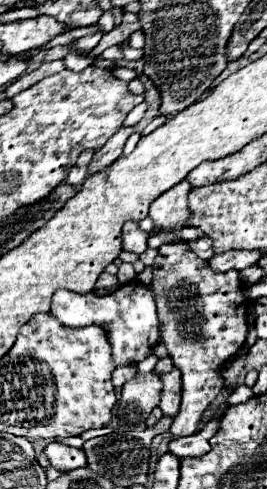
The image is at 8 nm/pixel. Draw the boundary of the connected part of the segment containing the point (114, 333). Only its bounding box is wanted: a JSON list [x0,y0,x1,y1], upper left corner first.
[52,282,160,364]

